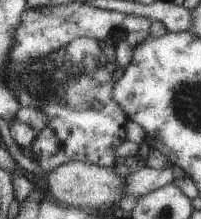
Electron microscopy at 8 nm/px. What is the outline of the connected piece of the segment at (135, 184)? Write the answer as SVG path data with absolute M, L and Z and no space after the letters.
M143 166L124 177L124 192L138 197L151 192L153 189L169 184L173 182L173 179L176 178L177 180L184 175L184 172L176 166L169 166L164 169L152 169Z

